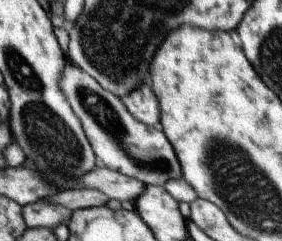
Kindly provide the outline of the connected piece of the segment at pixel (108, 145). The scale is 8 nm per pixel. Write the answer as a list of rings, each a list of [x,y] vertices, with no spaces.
[[[68,61],[59,77],[59,86],[80,120],[99,165],[126,174],[145,186],[163,186],[167,181],[183,177],[178,156],[167,135],[162,130],[140,123],[123,101],[105,90],[94,77]]]

